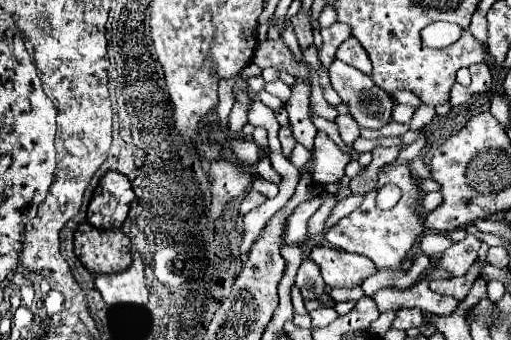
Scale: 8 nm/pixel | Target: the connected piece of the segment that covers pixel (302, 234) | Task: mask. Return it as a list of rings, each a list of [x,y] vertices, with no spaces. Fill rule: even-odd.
[[[312,198],[312,200],[298,204],[298,208],[294,208],[290,212],[290,216],[286,218],[286,224],[284,224],[284,234],[282,234],[284,244],[306,244],[310,240],[308,238],[308,220],[312,218],[312,214],[316,212],[318,206],[320,206],[320,198]]]

